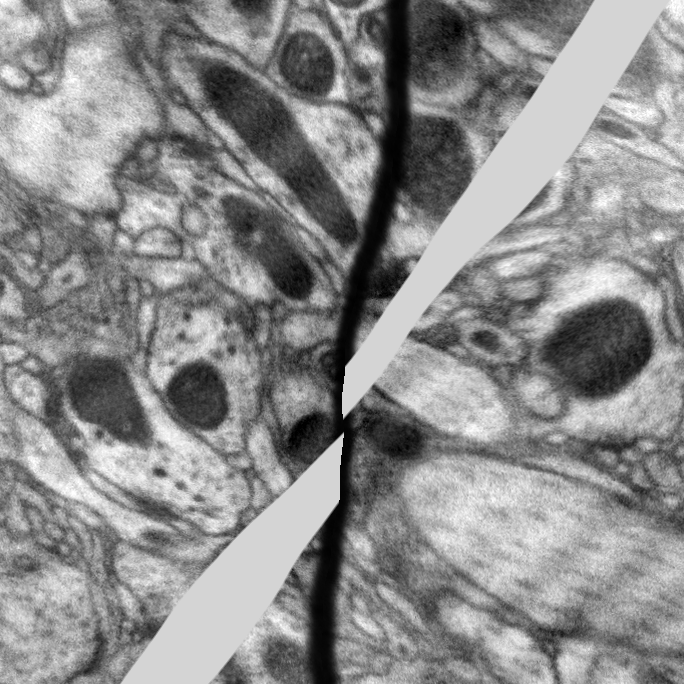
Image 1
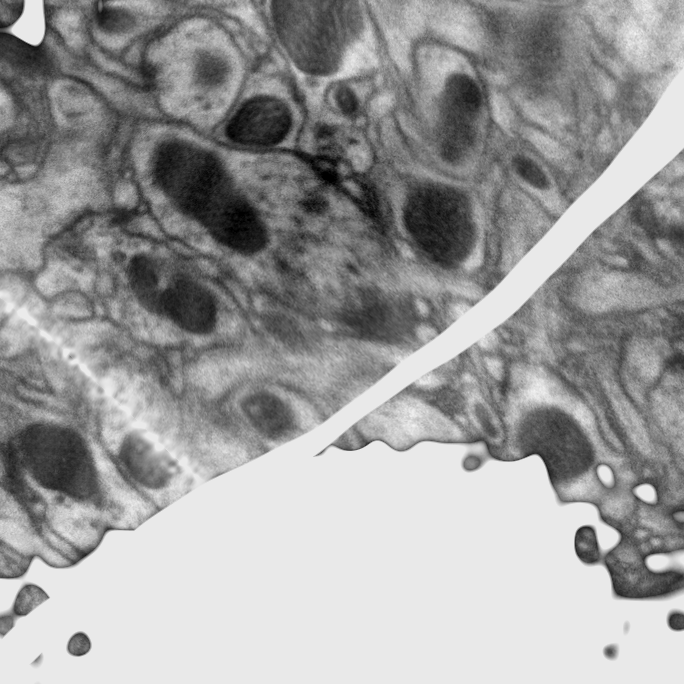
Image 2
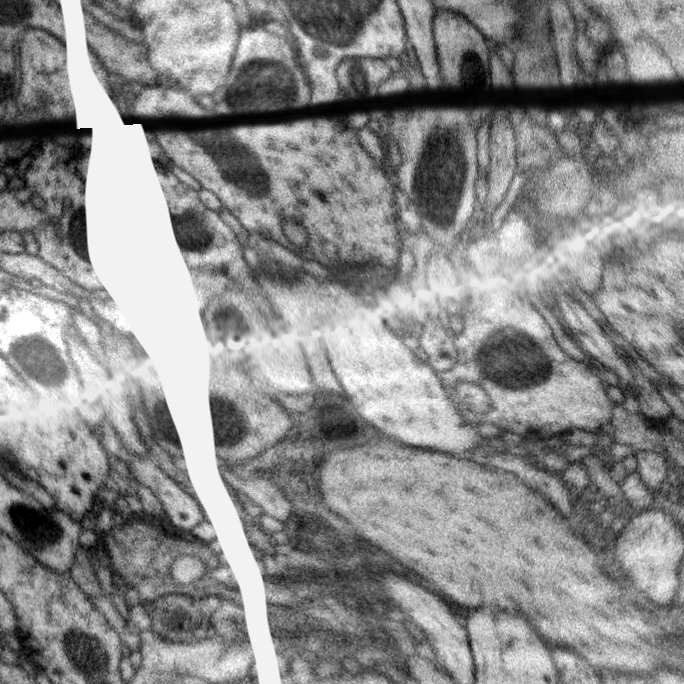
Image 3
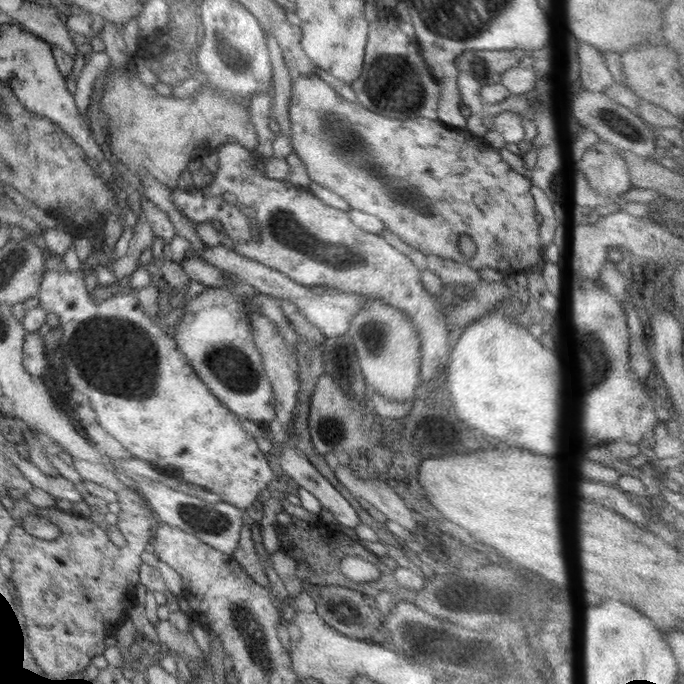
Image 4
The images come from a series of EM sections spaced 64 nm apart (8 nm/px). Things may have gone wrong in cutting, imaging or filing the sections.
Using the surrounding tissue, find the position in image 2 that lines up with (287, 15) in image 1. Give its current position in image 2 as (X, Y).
(246, 83)

